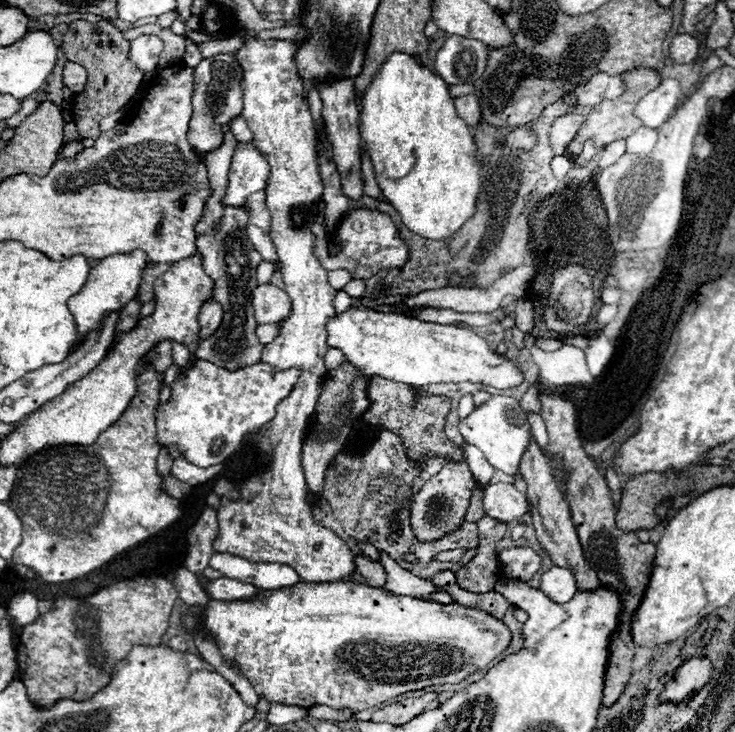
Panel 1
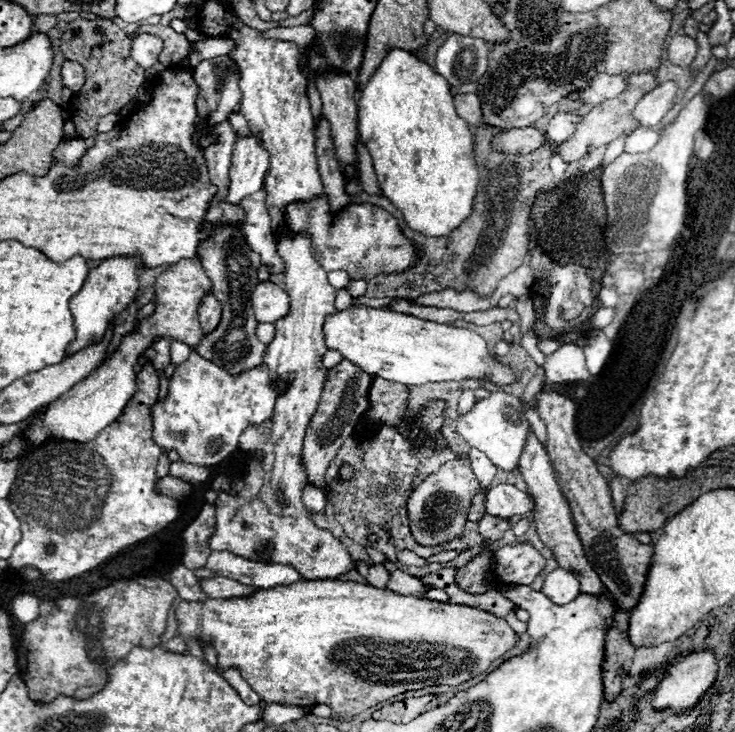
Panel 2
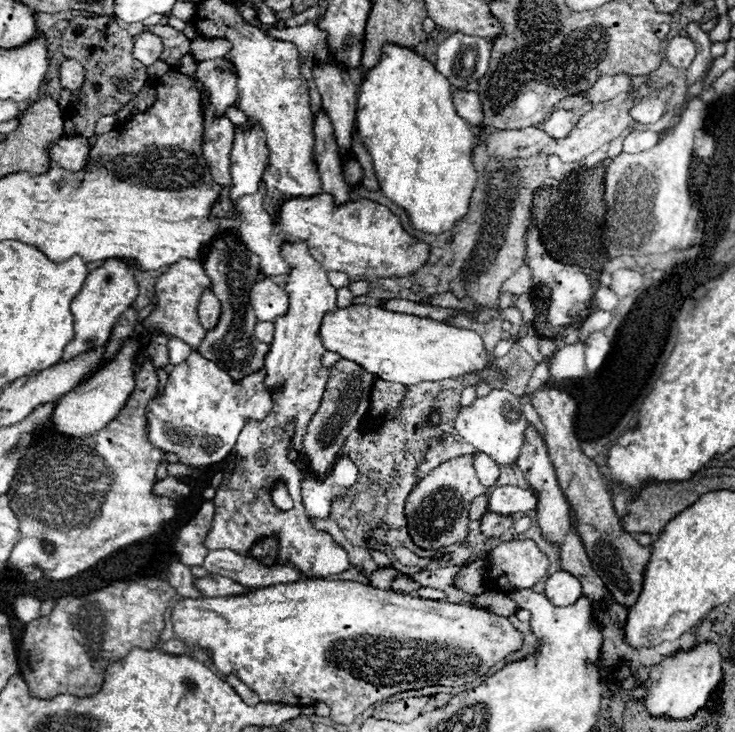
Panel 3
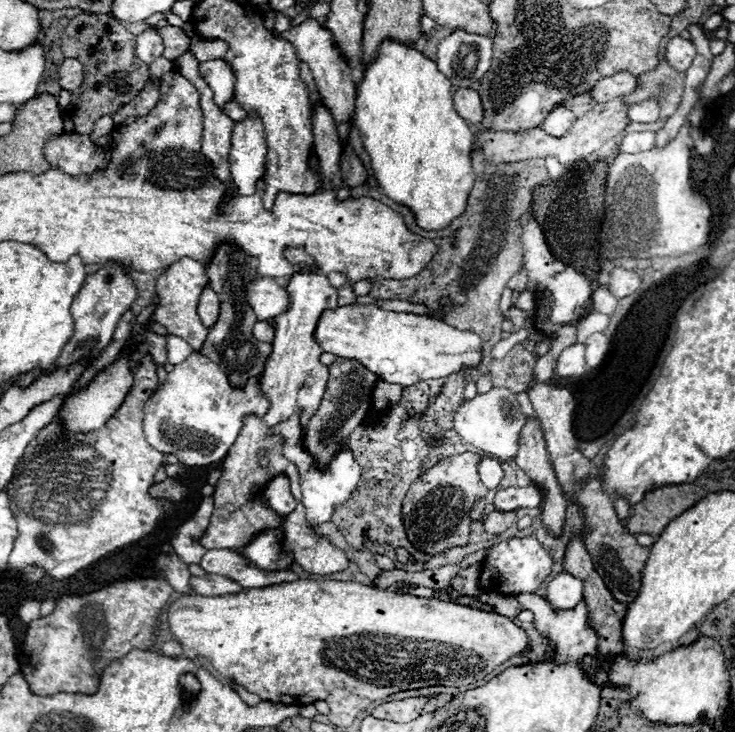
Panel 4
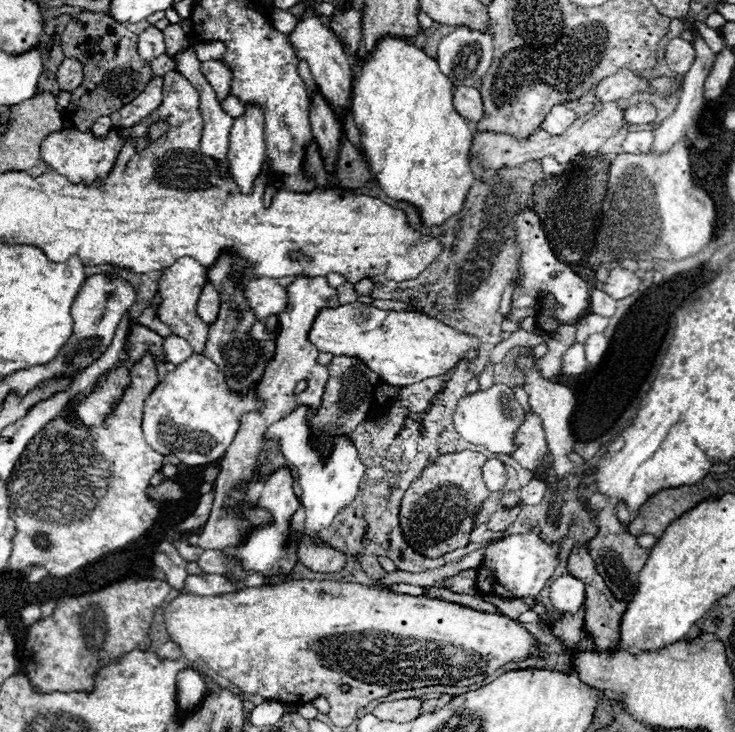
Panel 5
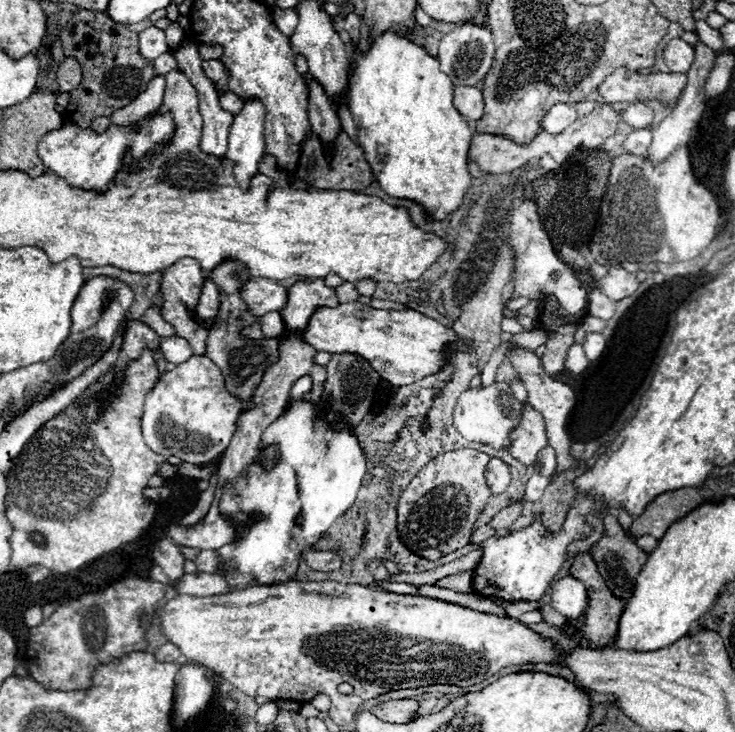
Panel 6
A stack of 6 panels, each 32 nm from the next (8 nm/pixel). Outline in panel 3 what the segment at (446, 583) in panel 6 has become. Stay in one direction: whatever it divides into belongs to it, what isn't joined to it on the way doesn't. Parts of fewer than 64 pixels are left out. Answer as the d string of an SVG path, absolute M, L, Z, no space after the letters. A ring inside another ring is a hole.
M482 558L482 560L476 560L474 564L468 564L464 566L456 578L454 578L454 586L466 594L472 594L472 596L478 596L486 590L486 586L482 584L482 574L486 570L486 564L488 560Z

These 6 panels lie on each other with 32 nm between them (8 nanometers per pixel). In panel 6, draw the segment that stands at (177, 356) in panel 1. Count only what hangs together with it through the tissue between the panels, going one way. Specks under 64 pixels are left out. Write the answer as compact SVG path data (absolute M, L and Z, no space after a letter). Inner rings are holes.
M174 336L174 338L164 338L160 342L160 350L164 354L164 358L172 364L182 364L192 356L192 348L186 340Z

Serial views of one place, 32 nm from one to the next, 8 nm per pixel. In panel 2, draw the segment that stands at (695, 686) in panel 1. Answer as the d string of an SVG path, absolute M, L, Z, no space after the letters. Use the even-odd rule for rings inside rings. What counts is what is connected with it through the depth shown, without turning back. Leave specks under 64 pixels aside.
M702 648L696 652L690 652L686 656L678 656L678 660L672 666L664 666L656 672L658 688L652 692L652 708L658 710L672 710L674 714L684 714L692 710L704 696L704 692L716 682L718 676L718 656L710 648Z

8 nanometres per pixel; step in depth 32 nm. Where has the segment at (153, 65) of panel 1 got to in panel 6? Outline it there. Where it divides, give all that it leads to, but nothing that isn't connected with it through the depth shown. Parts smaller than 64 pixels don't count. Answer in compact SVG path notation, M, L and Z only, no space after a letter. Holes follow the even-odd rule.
M150 26L146 30L142 30L138 36L140 36L138 48L140 48L140 54L144 58L154 60L169 50L164 30L156 26Z

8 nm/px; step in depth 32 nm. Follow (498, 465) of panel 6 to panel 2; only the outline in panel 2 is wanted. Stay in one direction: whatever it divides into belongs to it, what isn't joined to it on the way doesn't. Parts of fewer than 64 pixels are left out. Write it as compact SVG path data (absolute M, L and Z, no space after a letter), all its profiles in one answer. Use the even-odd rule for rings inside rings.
M470 450L468 456L470 456L470 460L472 460L472 470L474 470L478 482L480 482L484 488L492 486L492 480L494 480L494 476L496 476L498 468L496 468L480 450Z

